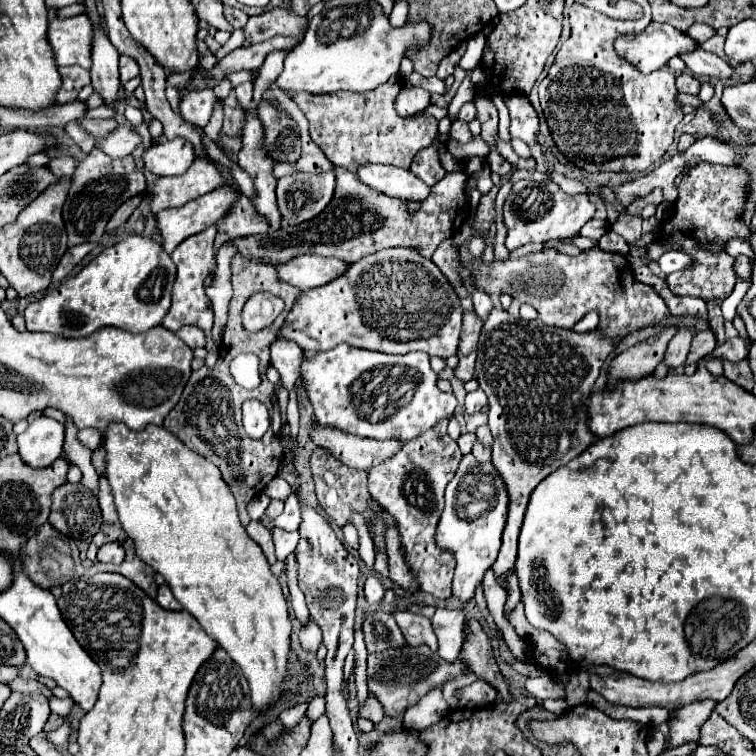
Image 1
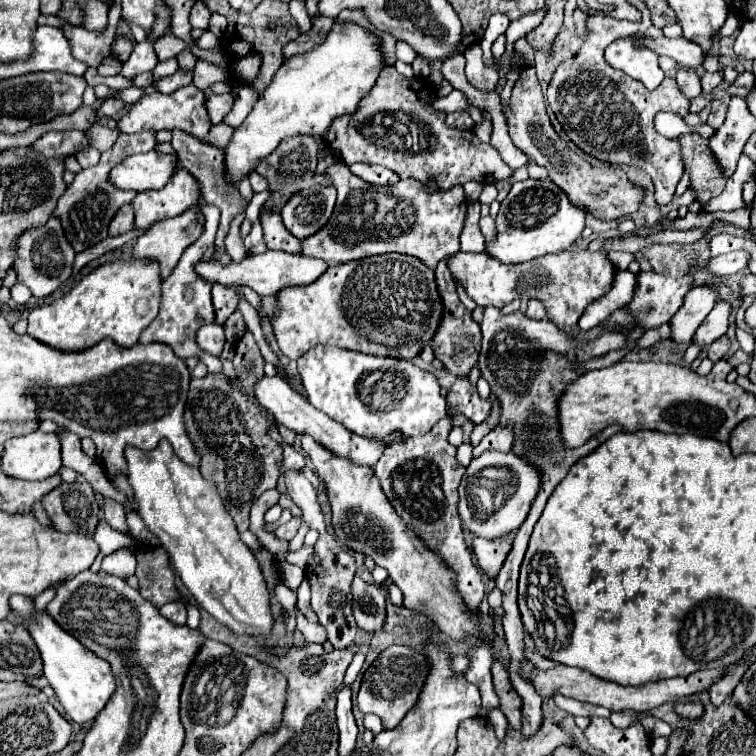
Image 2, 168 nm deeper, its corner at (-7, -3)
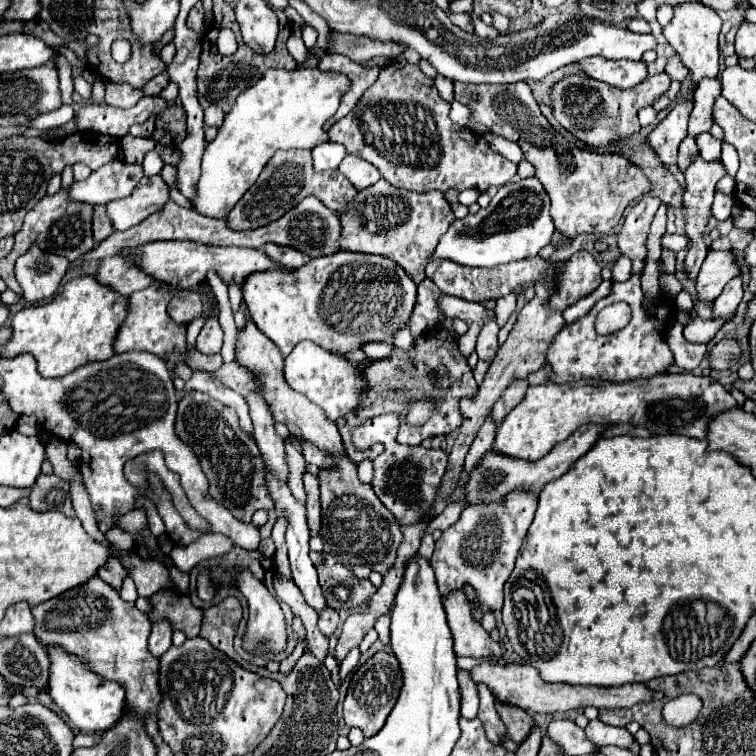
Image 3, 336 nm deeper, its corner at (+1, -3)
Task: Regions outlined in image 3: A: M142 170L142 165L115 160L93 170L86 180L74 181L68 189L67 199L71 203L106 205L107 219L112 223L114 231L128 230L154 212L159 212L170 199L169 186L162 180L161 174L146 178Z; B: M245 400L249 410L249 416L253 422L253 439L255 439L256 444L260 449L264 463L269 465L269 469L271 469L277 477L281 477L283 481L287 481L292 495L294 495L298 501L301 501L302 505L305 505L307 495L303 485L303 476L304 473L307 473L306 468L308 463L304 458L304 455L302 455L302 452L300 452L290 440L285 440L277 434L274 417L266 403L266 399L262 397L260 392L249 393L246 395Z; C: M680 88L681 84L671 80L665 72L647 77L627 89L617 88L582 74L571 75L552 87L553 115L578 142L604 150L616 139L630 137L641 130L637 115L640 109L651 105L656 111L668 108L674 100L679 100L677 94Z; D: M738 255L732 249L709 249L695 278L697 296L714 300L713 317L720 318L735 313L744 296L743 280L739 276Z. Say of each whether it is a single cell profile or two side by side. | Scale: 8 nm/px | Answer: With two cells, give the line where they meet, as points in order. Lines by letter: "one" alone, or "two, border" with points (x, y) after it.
A: two, border (143, 177), (134, 185), (133, 190), (128, 195), (104, 204)
B: two, border (285, 440), (283, 448), (287, 480)
C: two, border (671, 80), (667, 88), (650, 104)
D: two, border (738, 275), (723, 287), (723, 290), (714, 300)

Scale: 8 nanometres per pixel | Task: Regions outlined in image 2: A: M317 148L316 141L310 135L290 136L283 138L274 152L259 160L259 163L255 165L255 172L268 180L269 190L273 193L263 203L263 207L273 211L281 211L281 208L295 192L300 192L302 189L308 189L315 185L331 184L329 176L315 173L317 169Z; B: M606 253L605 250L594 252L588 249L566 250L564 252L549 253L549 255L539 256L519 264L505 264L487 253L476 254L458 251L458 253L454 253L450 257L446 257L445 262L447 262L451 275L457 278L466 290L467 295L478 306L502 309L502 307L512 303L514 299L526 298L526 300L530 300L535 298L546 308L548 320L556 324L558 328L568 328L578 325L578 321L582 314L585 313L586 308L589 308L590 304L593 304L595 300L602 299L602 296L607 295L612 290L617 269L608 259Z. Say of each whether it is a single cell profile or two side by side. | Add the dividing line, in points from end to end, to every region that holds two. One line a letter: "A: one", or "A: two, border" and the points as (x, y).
A: one
B: one

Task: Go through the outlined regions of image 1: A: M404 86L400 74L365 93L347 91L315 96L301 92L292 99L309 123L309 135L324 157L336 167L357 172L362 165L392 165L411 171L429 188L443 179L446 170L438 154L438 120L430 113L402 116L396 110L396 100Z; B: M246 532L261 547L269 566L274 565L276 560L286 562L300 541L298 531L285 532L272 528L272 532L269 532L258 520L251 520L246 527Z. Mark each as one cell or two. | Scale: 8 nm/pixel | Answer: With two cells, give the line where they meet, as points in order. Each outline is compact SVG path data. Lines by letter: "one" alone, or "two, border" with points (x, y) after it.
A: two, border (436, 143), (434, 142), (422, 148), (412, 159), (408, 169)
B: two, border (272, 532), (271, 538), (276, 559)

